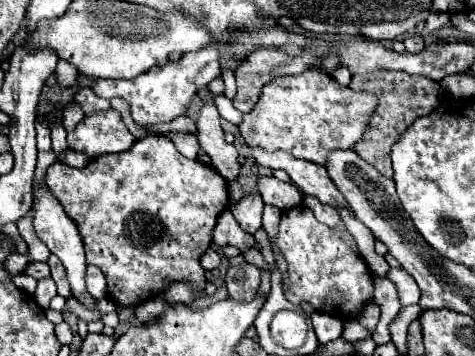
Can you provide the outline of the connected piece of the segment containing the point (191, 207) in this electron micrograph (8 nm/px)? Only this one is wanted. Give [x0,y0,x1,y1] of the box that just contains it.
[46,135,230,307]

